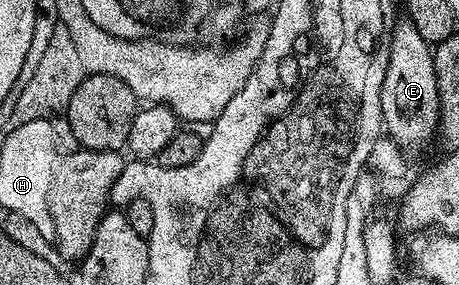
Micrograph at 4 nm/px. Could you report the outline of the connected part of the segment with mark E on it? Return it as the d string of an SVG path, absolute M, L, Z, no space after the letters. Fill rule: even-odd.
M410 21L396 22L391 28L389 65L385 69L385 81L381 85L381 109L386 134L400 150L410 153L430 149L431 138L436 138L439 129L435 56L432 44L427 43L421 33L417 33Z

